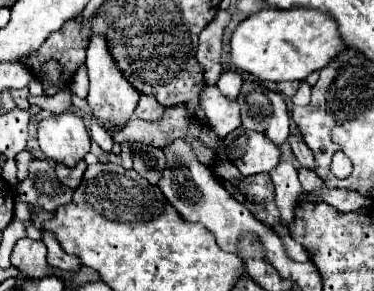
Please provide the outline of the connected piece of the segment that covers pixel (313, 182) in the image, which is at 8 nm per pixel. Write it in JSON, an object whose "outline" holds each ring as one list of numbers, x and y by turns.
{"outline":[[300,168,298,170,300,174,300,182,302,182,302,190,306,192,312,192,312,190,318,190,324,186,324,180,320,180,320,176,314,172,314,170,308,170,308,168]]}

